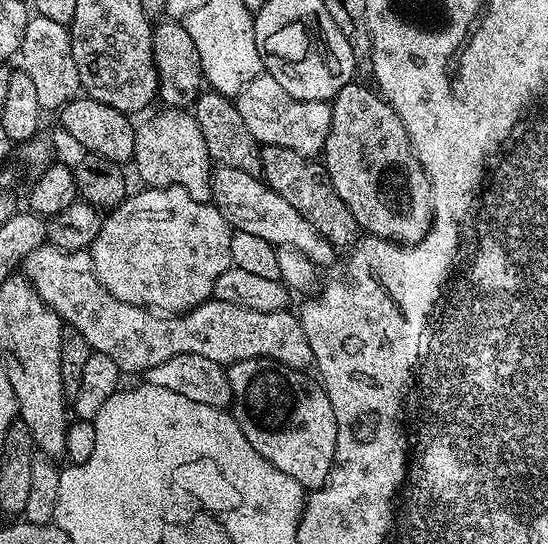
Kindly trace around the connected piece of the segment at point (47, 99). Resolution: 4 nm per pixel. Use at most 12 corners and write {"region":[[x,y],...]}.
{"region":[[30,16],[19,50],[42,110],[82,96],[69,30]]}

